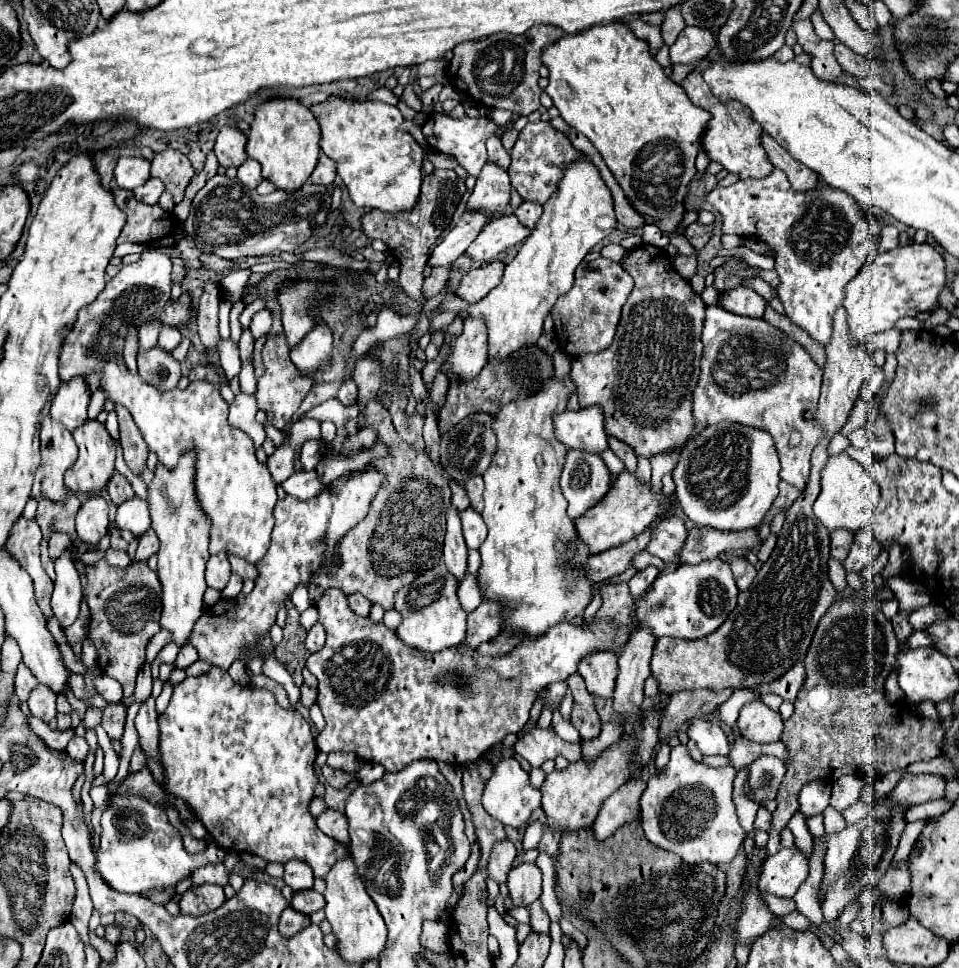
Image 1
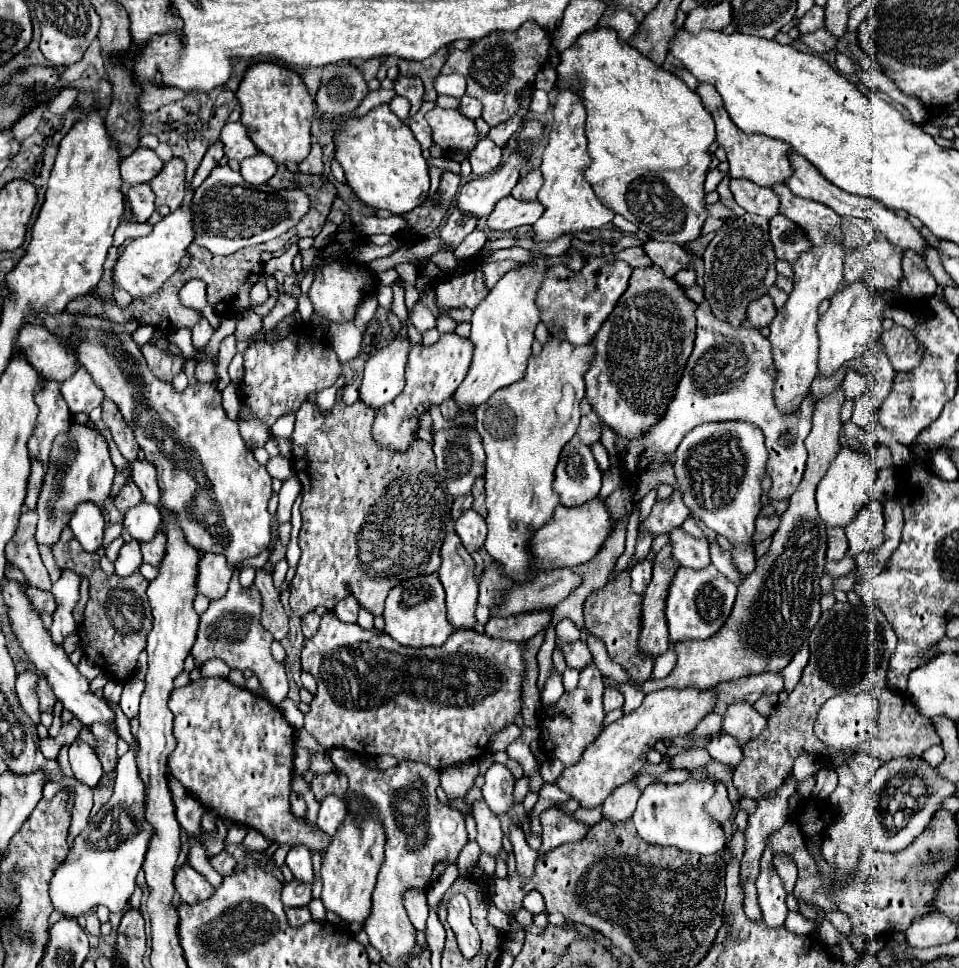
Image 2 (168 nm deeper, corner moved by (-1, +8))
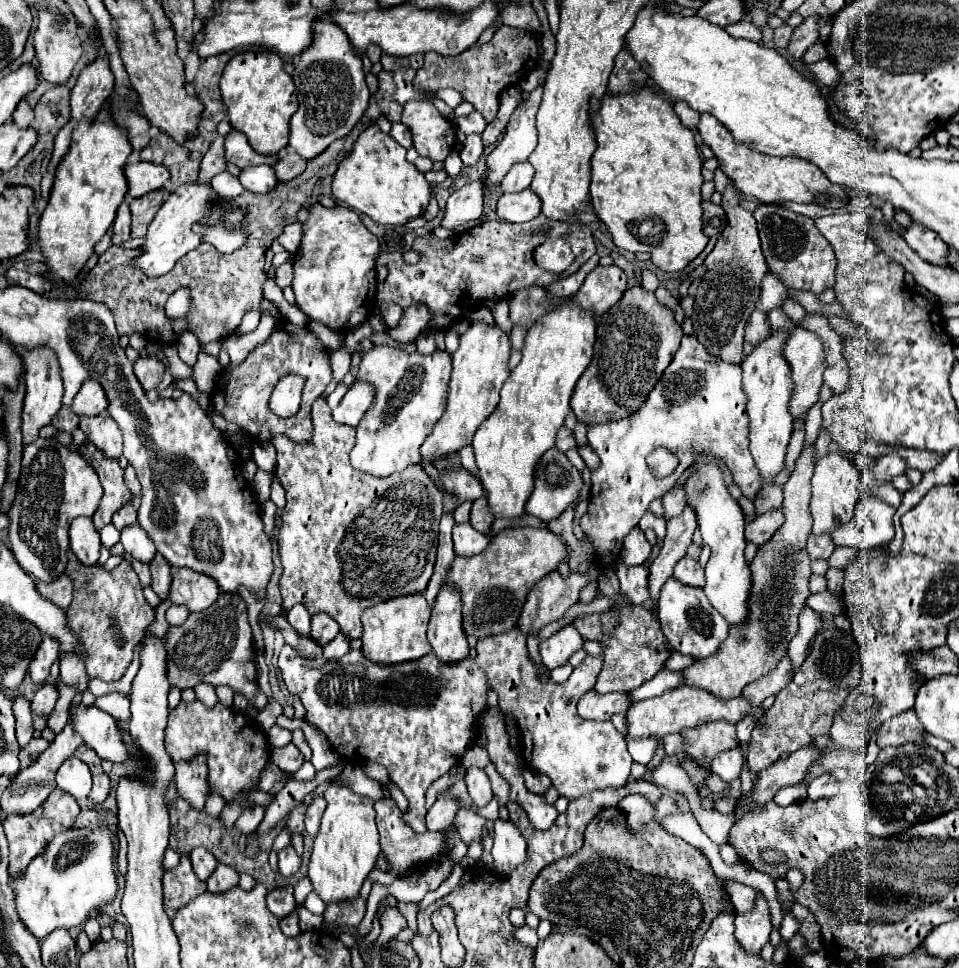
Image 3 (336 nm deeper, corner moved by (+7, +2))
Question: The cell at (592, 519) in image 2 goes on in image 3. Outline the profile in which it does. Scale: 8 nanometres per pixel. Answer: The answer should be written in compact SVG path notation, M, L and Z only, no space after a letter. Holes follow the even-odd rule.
M506 528L506 530L498 532L494 536L494 540L490 540L490 544L484 552L480 552L476 556L468 556L468 558L456 556L448 568L446 584L456 586L462 594L462 628L464 628L466 636L484 638L484 636L502 634L502 632L516 628L522 606L524 606L524 598L532 590L532 584L536 584L536 580L542 580L548 572L556 570L556 566L560 562L566 562L566 558L568 558L568 550L566 550L564 542L560 540L560 536L552 534L548 528L544 528L544 530Z

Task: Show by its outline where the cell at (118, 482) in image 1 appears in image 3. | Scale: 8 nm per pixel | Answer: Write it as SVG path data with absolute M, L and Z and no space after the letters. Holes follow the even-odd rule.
M132 504L122 506L122 508L116 512L116 516L114 516L112 524L114 524L118 530L124 530L124 528L128 528L128 526L132 526L132 524L138 524L136 508L134 508Z

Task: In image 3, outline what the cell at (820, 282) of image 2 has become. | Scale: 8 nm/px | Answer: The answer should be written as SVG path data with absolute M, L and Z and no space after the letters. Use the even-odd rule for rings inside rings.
M772 332L768 340L758 344L752 354L748 354L742 362L742 380L744 394L748 398L746 416L748 416L748 448L754 458L754 464L760 472L762 486L772 484L774 476L784 468L784 454L788 440L792 436L792 416L788 412L788 402L792 396L792 378L786 360L780 356L782 344L788 338L788 332Z

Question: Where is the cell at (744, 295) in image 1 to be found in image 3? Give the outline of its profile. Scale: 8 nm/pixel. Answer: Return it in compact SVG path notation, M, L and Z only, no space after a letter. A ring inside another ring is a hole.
M756 308L752 312L752 316L748 318L748 324L746 324L746 342L750 342L752 346L756 346L756 344L764 342L770 334L772 334L772 328L770 328L766 312L762 312L760 308Z

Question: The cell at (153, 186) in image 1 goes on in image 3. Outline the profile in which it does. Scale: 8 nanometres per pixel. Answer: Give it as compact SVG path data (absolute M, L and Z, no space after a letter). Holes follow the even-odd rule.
M124 202L118 208L118 216L112 224L112 244L122 244L130 238L130 208L128 202Z

